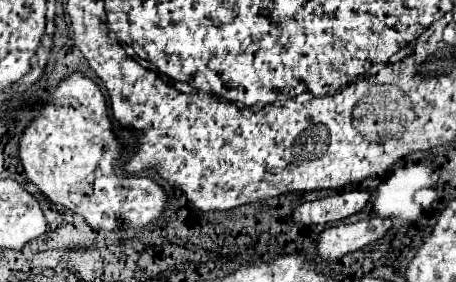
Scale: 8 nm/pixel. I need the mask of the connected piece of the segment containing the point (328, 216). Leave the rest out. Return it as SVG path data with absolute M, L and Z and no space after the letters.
M353 190L343 192L335 196L327 196L315 202L305 202L295 210L293 220L303 224L325 224L325 222L339 222L343 218L349 218L351 214L357 214L365 208L369 202L371 192L365 190Z

